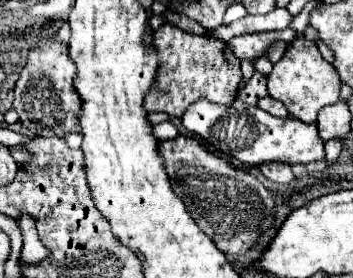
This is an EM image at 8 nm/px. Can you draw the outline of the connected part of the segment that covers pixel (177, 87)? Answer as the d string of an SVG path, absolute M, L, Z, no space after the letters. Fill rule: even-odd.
M164 24L154 32L154 46L160 56L160 68L156 88L144 98L144 108L148 112L166 112L180 118L186 112L186 106L198 102L198 98L226 106L234 102L240 84L240 60L226 42L192 34L174 24Z

